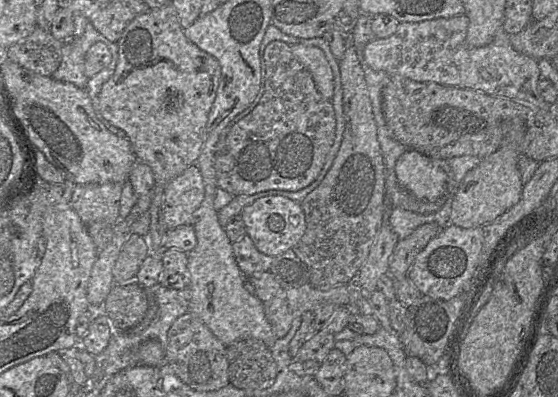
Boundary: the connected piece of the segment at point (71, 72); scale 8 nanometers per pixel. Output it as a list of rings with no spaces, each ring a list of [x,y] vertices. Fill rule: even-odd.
[[[89,22],[82,36],[73,37],[64,42],[60,65],[51,77],[56,81],[71,83],[80,89],[86,89],[99,121],[117,137],[128,139],[123,130],[115,127],[103,117],[99,104],[99,94],[103,85],[114,74],[118,59],[118,44],[109,42]],[[97,42],[103,42],[108,46],[112,54],[112,60],[107,68],[95,76],[88,78],[85,74],[85,56],[89,48]]]

